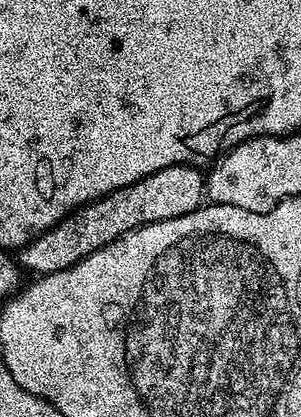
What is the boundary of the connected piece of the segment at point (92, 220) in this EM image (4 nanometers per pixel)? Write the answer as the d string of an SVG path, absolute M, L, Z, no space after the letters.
M178 163L161 169L133 185L103 195L84 207L76 207L57 225L42 231L36 239L31 239L25 246L18 248L17 262L24 272L34 273L36 276L69 269L85 261L85 257L97 253L97 249L105 249L105 245L117 241L125 233L150 223L169 221L185 213L193 213L198 207L204 206L204 203L204 172L200 168L186 167L184 163Z

